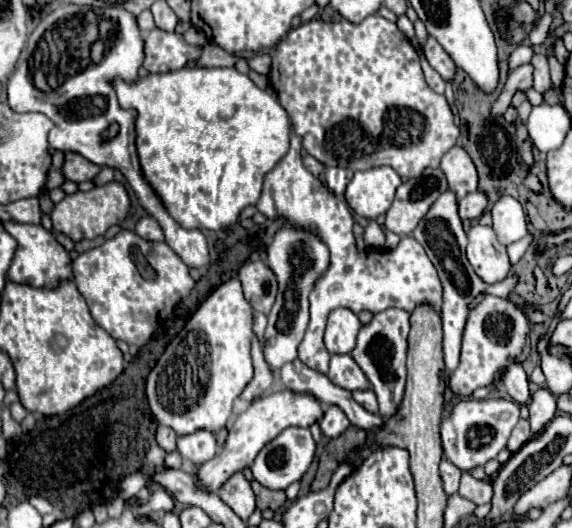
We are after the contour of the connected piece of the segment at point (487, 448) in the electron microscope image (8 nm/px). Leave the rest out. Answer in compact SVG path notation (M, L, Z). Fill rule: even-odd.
M464 398L454 404L450 418L442 420L442 448L444 456L460 470L468 472L474 466L484 466L496 458L498 452L508 444L510 432L520 420L520 406L510 400L472 400Z

